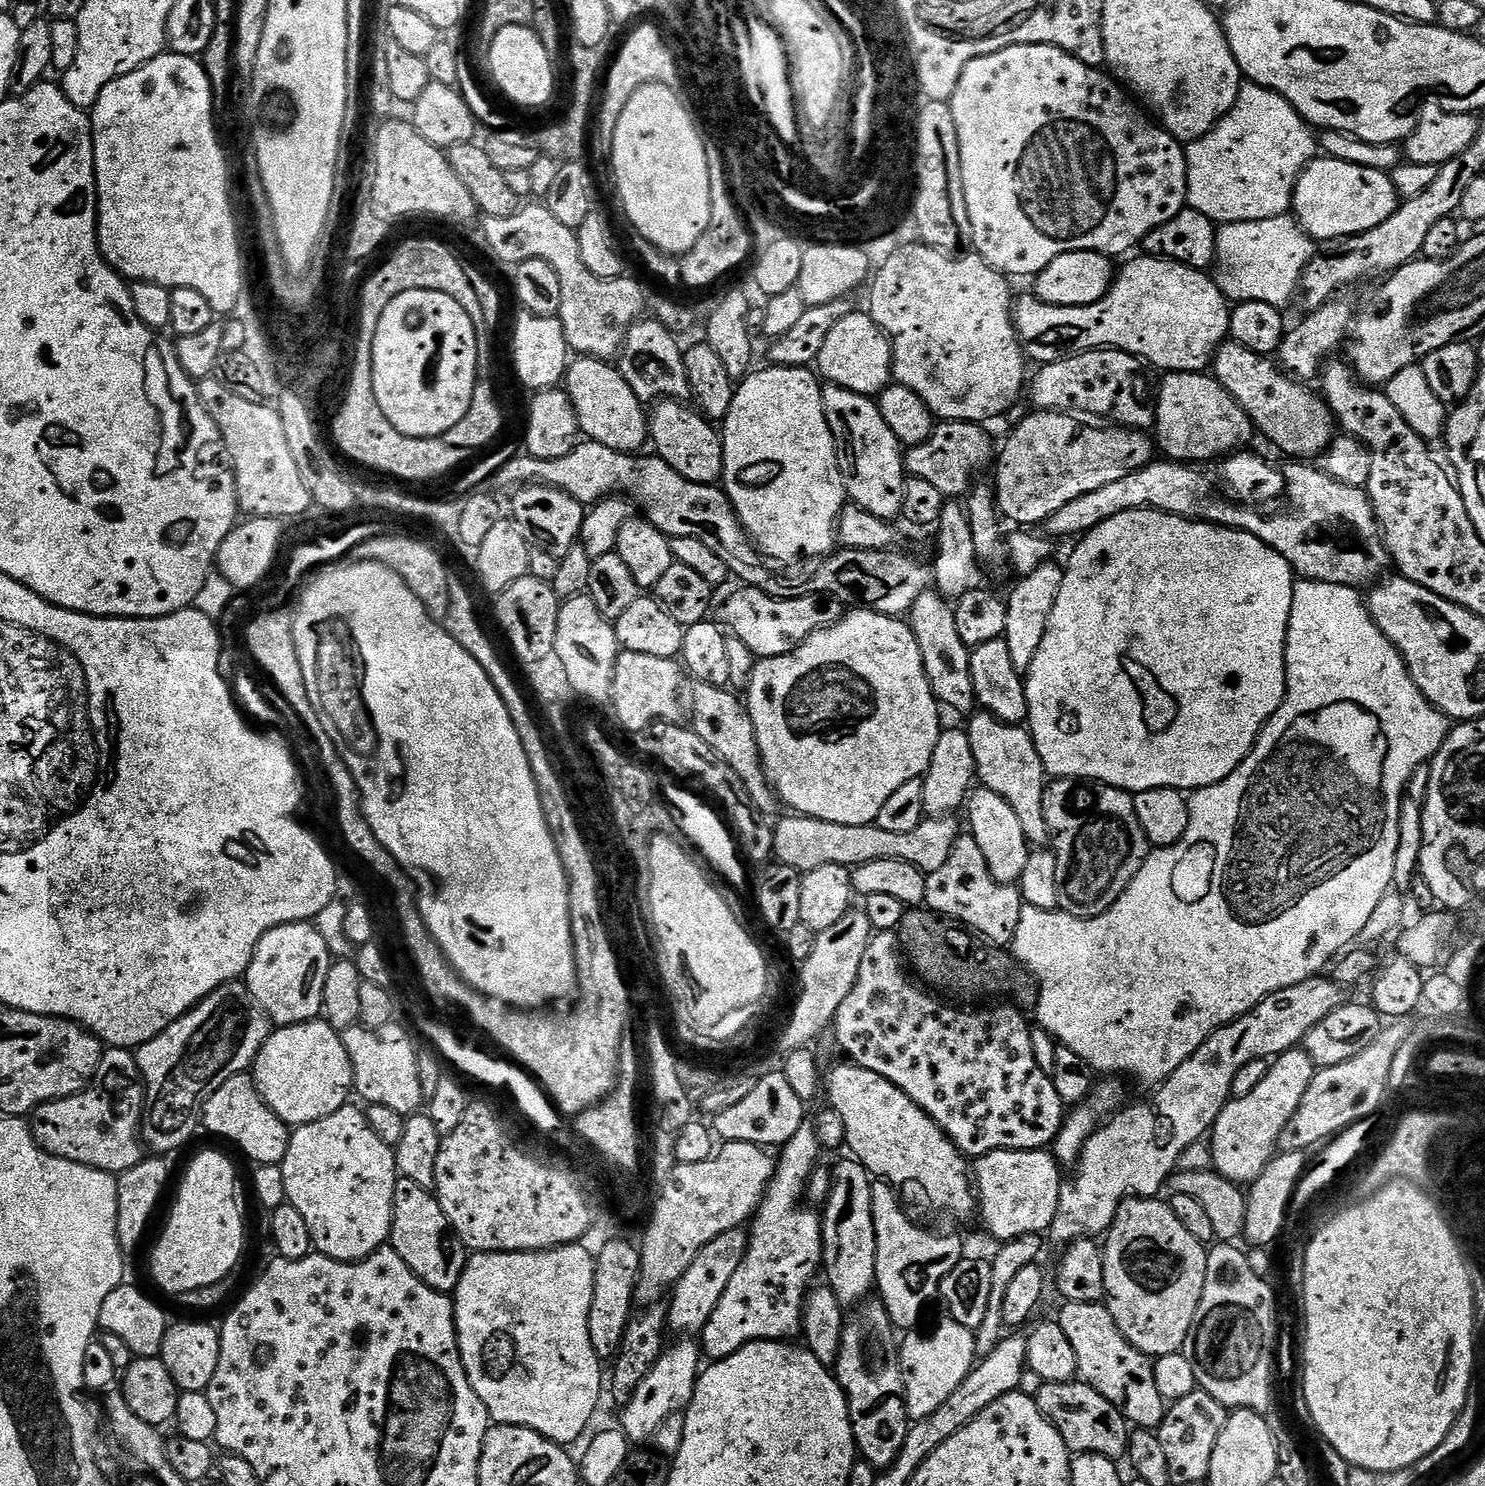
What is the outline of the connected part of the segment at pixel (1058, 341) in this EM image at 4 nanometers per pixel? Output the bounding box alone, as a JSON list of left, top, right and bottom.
[1012,254,1230,373]

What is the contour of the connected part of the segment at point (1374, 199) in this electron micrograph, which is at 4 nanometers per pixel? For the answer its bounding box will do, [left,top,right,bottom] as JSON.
[1292,158,1402,242]

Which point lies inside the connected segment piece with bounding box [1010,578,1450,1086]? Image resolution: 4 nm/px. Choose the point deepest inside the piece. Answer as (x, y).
(1282, 863)

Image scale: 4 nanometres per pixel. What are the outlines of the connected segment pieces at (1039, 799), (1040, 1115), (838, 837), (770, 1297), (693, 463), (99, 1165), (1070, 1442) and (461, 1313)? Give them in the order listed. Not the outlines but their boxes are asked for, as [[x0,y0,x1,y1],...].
[[966,711,1050,845],[834,933,1066,1158],[772,814,962,874],[702,1122,824,1361],[648,399,724,484],[30,1047,146,1174],[1035,1382,1130,1461],[454,1243,600,1446]]

